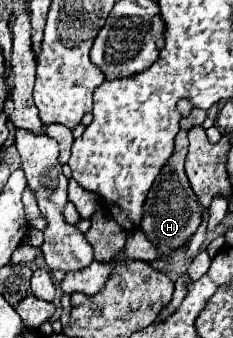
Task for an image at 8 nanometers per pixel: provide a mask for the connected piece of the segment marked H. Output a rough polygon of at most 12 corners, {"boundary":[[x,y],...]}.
{"boundary":[[186,129],[148,193],[144,235],[170,255],[200,225]]}

